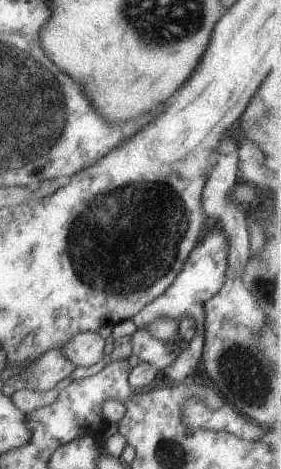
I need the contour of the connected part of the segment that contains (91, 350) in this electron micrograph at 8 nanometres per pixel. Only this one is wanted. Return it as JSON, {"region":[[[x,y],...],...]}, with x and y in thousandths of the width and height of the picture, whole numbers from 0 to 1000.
{"region":[[[295,706],[263,712],[221,742],[214,751],[256,780],[270,785],[292,780],[327,780],[370,763],[374,723],[342,706]]]}

